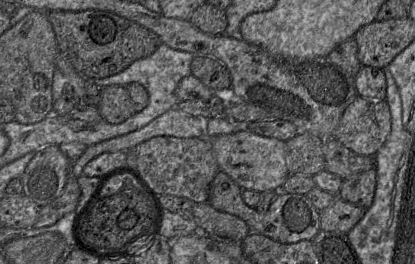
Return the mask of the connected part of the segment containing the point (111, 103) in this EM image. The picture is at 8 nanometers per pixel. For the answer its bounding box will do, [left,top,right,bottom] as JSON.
[97,86,136,124]

